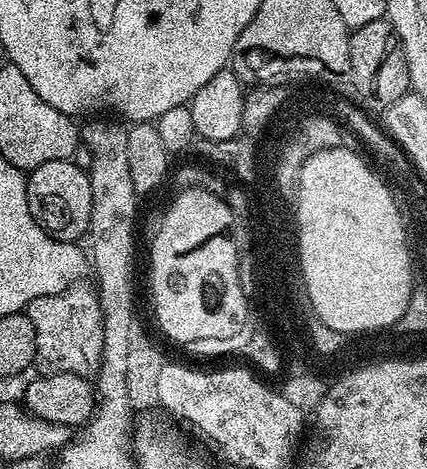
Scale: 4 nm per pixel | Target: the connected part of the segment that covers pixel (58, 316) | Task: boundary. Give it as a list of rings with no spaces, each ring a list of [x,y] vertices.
[[[76,282],[57,294],[33,298],[33,302],[27,304],[27,317],[35,327],[35,364],[40,373],[60,372],[91,378],[99,371],[102,362],[102,310],[99,293],[94,287],[86,288],[85,285]]]

